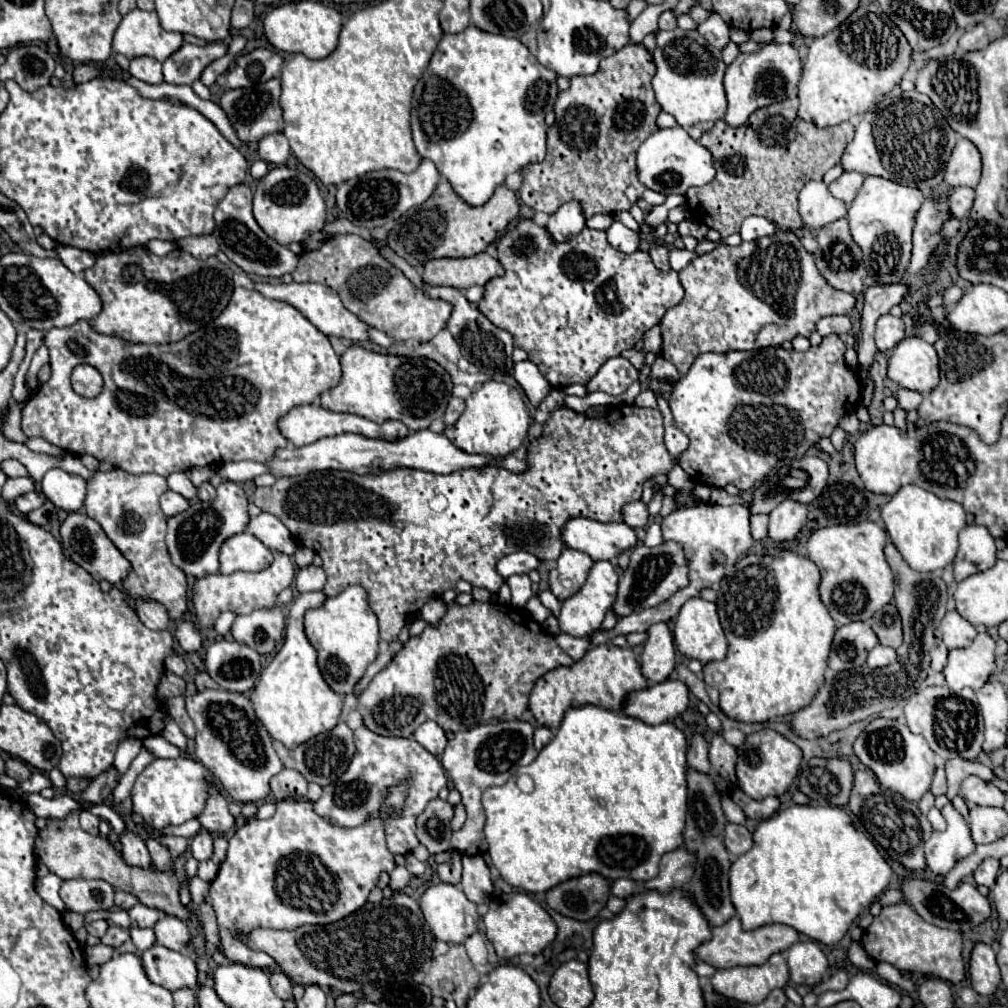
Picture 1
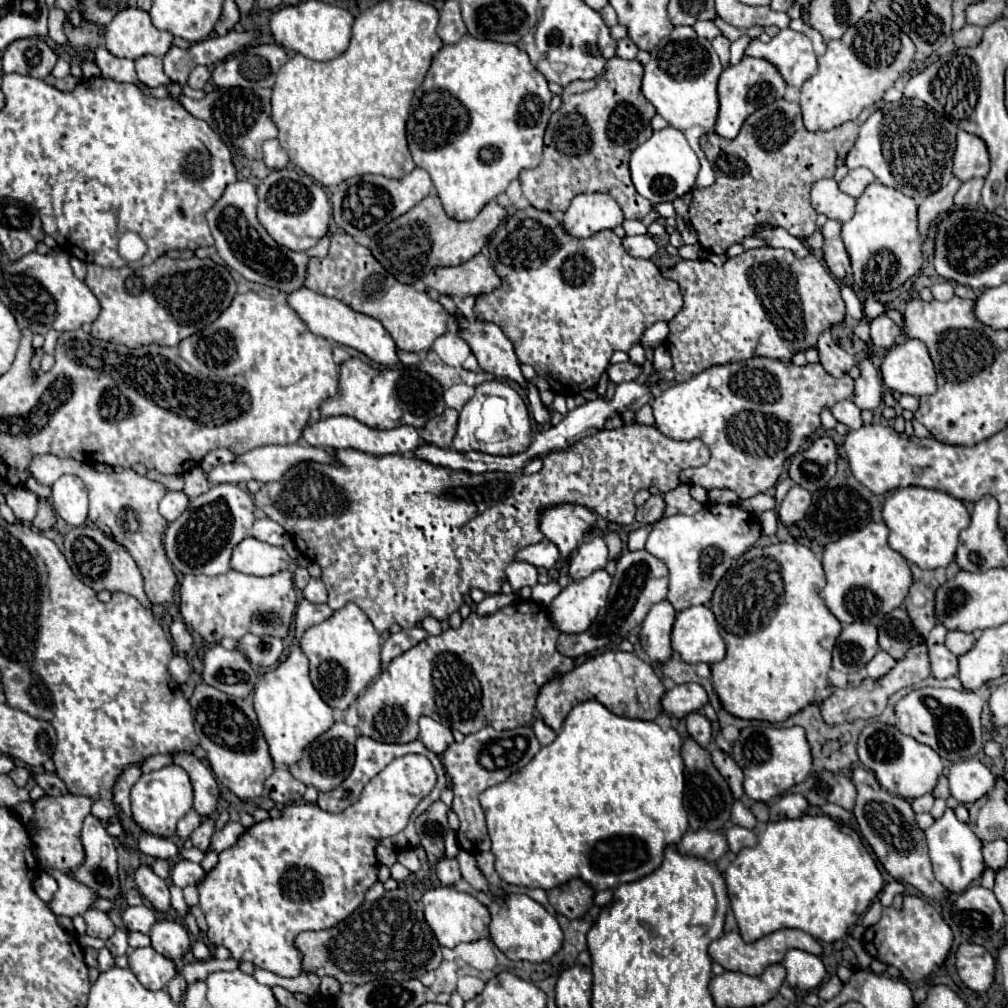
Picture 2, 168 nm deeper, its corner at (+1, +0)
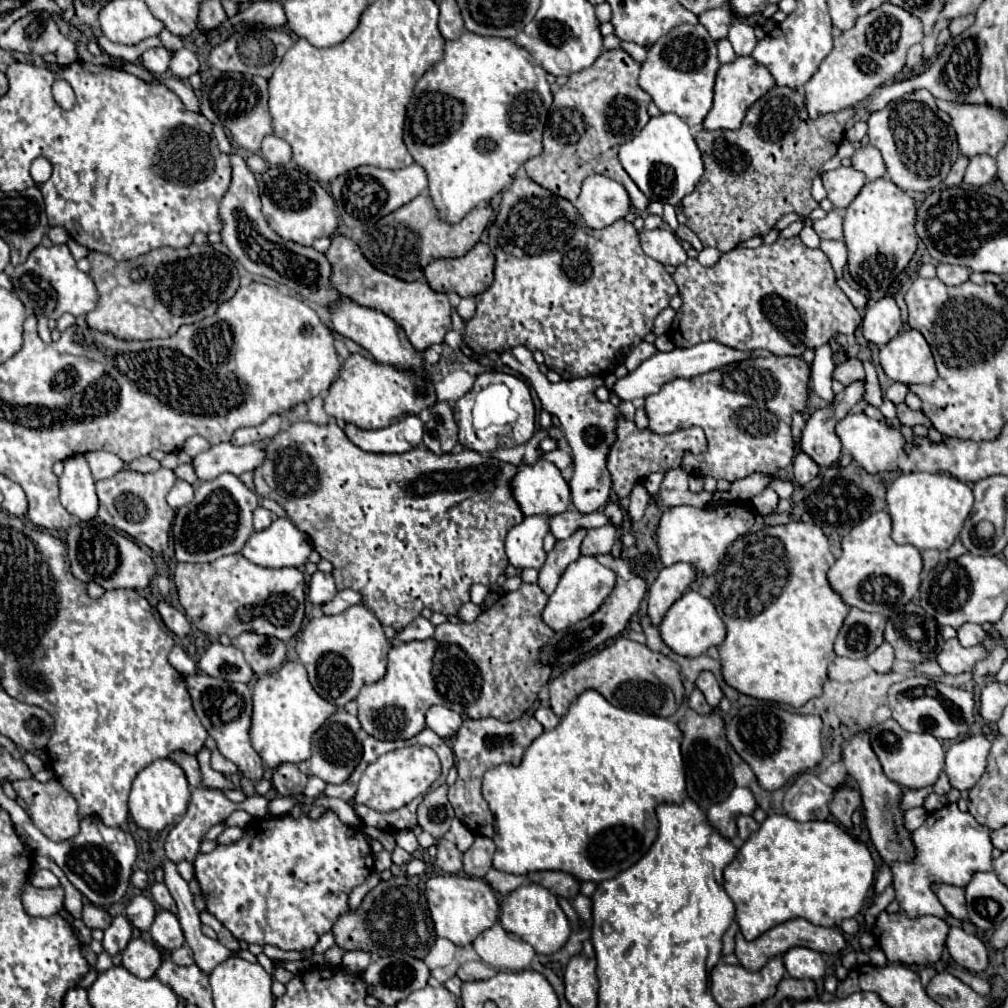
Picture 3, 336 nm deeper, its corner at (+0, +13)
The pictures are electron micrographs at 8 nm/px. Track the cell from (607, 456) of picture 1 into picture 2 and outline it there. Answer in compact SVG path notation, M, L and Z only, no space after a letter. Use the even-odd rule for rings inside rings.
M624 424L614 430L600 430L594 436L582 438L574 446L570 446L566 452L552 452L548 454L542 462L542 470L530 476L522 476L520 472L516 474L506 474L506 472L488 472L488 474L464 474L464 472L454 472L454 470L444 470L438 466L428 466L428 462L418 460L410 454L390 454L384 458L372 458L372 454L360 454L358 450L338 450L338 460L342 466L328 466L328 464L316 464L316 462L302 462L288 470L282 480L278 482L268 482L262 486L260 492L254 494L254 504L266 512L266 516L274 522L278 522L294 540L298 546L300 554L312 562L318 562L322 568L322 580L328 590L328 606L338 610L348 602L354 602L374 624L374 628L382 634L388 632L392 624L400 624L402 628L412 628L418 622L422 622L426 616L434 616L438 620L444 620L450 616L454 610L460 608L464 602L464 594L468 594L470 588L480 588L486 594L498 594L502 582L506 580L506 566L508 562L514 560L514 554L530 544L542 542L544 534L540 534L540 514L548 506L562 506L564 502L576 502L580 506L586 506L588 510L596 512L602 516L606 522L614 522L620 526L630 526L634 522L634 494L642 488L652 488L656 486L660 492L668 492L680 484L678 474L684 468L690 466L702 466L708 462L710 452L700 440L692 442L676 442L672 438L666 438L660 434L656 426L644 426L644 424Z

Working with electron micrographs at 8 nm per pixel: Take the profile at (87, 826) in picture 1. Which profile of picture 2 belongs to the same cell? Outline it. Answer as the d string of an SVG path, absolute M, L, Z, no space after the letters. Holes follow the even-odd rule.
M92 814L84 818L82 844L86 850L86 860L76 872L70 872L70 876L94 888L102 898L114 898L120 894L118 854L114 838L110 838L102 822Z

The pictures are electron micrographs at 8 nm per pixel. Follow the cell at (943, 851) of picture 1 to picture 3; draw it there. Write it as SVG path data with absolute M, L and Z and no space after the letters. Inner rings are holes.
M955 803L929 813L925 819L925 825L921 825L911 835L911 841L915 845L913 861L891 863L895 899L899 901L901 911L909 919L915 919L921 915L935 915L935 917L947 919L947 911L939 903L933 891L933 885L947 883L947 885L965 889L965 885L973 879L973 873L991 871L993 845L991 845L989 833L991 829L985 829L981 823L977 823L969 811L961 813Z

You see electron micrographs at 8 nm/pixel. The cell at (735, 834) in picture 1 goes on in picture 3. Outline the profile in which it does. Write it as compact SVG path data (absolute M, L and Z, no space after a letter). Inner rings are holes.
M745 815L745 817L737 819L737 827L739 827L739 837L745 841L751 833L755 833L759 829L759 823L751 815Z

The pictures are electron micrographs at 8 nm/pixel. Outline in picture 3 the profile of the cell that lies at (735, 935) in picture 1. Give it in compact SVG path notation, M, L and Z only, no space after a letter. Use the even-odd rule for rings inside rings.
M791 919L791 921L785 921L785 923L769 929L761 937L757 937L755 941L745 941L745 937L741 933L737 933L735 941L737 941L735 955L741 961L741 965L745 969L749 969L749 971L761 969L771 957L781 957L785 951L789 951L789 949L793 949L797 945L805 945L807 949L813 949L817 953L827 953L827 955L841 953L845 949L845 937L843 937L841 931L837 931L833 927L817 927L817 925L809 923L807 919Z

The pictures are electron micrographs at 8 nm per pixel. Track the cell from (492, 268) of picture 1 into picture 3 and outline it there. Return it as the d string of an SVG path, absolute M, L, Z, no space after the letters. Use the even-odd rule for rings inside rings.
M477 243L467 255L457 259L437 259L425 267L427 283L439 293L459 293L475 297L493 283L495 255L489 245Z

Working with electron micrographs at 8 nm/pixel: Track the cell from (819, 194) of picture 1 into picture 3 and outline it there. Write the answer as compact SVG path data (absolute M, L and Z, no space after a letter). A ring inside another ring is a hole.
M837 167L823 175L823 185L827 191L827 199L837 207L845 209L867 183L863 173L857 173L853 167Z

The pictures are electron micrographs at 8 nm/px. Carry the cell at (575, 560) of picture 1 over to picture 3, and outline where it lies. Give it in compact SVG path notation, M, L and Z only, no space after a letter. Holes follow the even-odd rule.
M599 527L599 529L589 529L583 545L581 545L581 555L597 555L597 553L609 553L613 543L617 539L617 529L615 527Z

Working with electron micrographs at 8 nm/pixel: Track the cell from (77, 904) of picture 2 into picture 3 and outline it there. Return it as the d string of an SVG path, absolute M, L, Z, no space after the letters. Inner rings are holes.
M27 881L21 901L31 917L51 917L63 909L63 889L37 889Z

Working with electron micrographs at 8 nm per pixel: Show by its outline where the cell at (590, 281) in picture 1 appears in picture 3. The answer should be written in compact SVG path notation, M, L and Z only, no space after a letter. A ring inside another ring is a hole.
M515 177L513 187L509 191L505 191L503 199L505 201L501 201L499 213L497 213L497 217L491 225L491 231L489 231L489 247L495 253L495 279L493 279L493 285L485 293L477 295L475 317L471 321L467 321L467 327L465 327L465 345L471 351L479 353L479 355L487 355L489 351L503 353L505 349L511 349L511 347L517 347L517 345L523 345L531 351L541 351L545 355L545 365L551 371L559 373L565 381L573 381L573 379L579 379L579 377L601 375L611 365L623 363L625 361L625 349L635 347L643 341L643 337L653 329L655 317L669 305L671 297L677 293L677 285L675 285L673 277L665 271L665 267L659 261L655 261L655 259L651 259L643 253L641 243L639 243L639 231L633 227L633 223L627 223L625 219L619 219L613 225L609 225L605 229L599 229L599 231L589 229L581 221L579 213L575 211L575 207L567 199L547 191L545 187L537 185L535 181L531 181L527 177Z

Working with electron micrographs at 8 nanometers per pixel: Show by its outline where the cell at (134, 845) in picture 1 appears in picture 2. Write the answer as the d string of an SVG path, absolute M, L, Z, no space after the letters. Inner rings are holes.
M138 866L134 872L134 882L144 898L150 900L150 904L156 910L168 912L170 910L170 892L162 878L158 878L150 866Z

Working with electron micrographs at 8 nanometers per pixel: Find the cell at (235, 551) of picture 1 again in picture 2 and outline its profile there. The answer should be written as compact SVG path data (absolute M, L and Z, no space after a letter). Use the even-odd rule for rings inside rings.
M252 536L244 538L232 552L230 568L252 576L270 576L290 566L292 558L284 548L260 542Z

